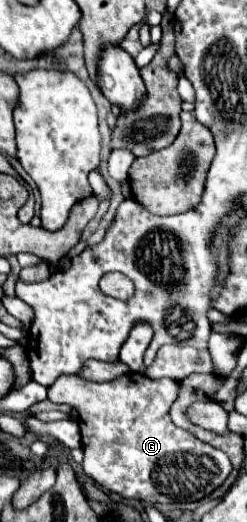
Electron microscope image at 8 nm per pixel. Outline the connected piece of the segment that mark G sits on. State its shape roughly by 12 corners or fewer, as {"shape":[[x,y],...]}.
{"shape":[[61,375],[83,471],[125,499],[193,503],[229,457],[171,423],[177,381]]}

